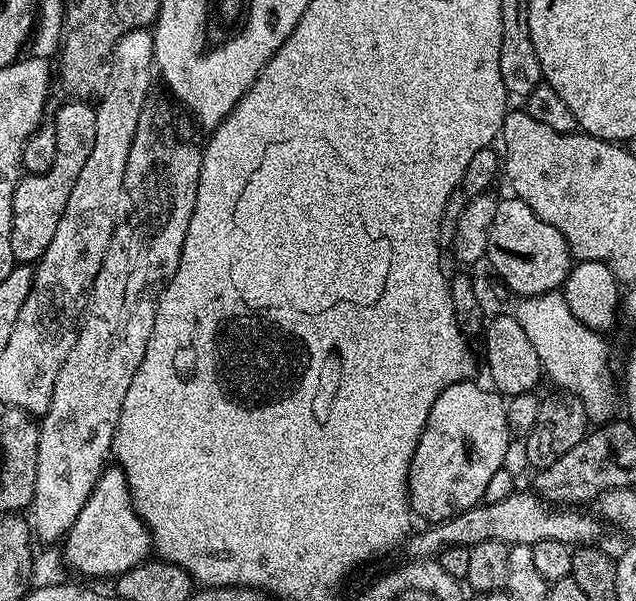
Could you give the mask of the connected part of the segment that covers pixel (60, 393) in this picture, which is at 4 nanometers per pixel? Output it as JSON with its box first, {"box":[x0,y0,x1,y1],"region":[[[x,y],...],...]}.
{"box":[28,99,202,546],"region":[[[147,99],[140,110],[140,122],[136,122],[136,138],[132,138],[132,150],[128,150],[128,166],[124,170],[124,196],[128,204],[134,207],[134,217],[127,224],[119,223],[108,242],[104,262],[90,287],[90,298],[86,301],[78,337],[64,366],[60,366],[60,374],[52,390],[52,402],[40,420],[36,490],[28,509],[28,520],[33,535],[37,539],[39,536],[46,546],[61,541],[69,532],[72,522],[76,522],[80,510],[84,510],[84,502],[88,502],[96,482],[102,477],[111,459],[120,410],[124,406],[124,394],[128,394],[132,377],[136,370],[140,370],[140,362],[144,362],[144,350],[148,346],[154,325],[151,313],[145,312],[142,307],[150,292],[157,293],[176,274],[180,266],[180,254],[184,250],[184,234],[196,206],[202,148],[181,140],[170,129],[169,106],[162,100],[154,99]]]}

